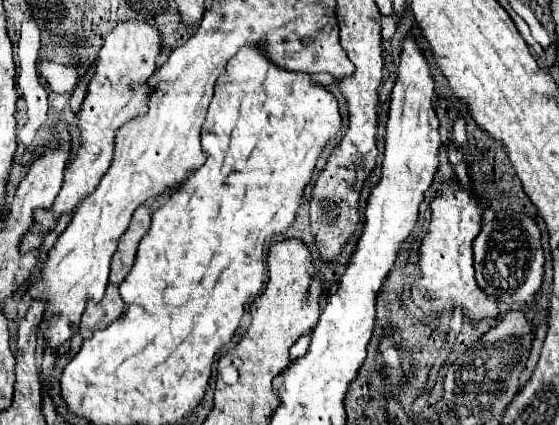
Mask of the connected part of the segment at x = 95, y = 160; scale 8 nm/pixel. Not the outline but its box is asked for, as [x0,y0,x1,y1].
[19,20,161,254]

